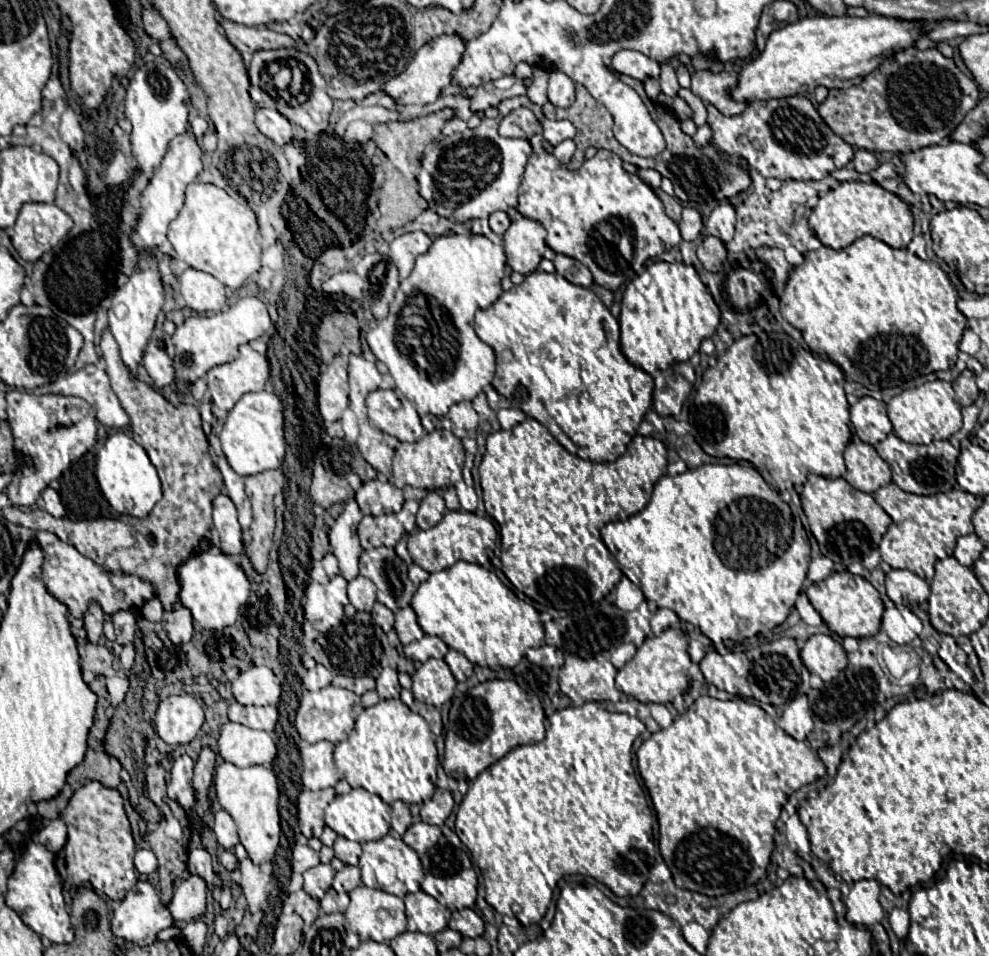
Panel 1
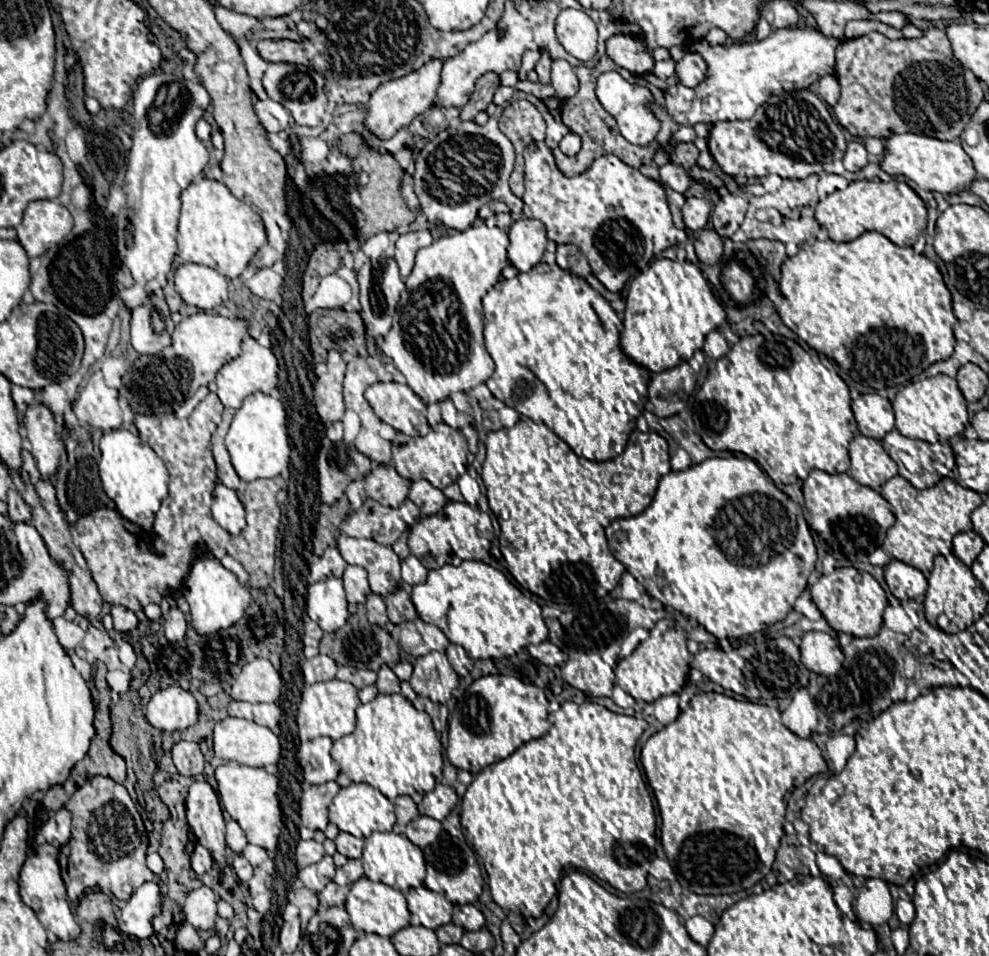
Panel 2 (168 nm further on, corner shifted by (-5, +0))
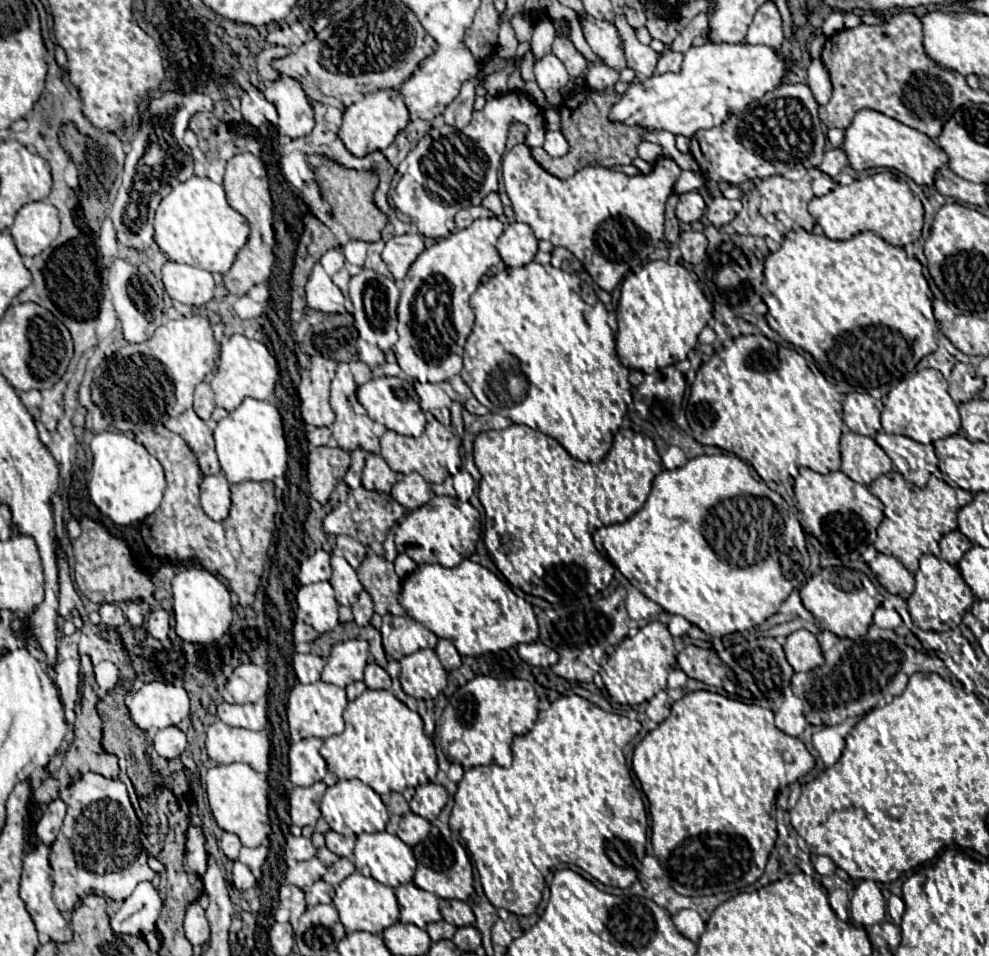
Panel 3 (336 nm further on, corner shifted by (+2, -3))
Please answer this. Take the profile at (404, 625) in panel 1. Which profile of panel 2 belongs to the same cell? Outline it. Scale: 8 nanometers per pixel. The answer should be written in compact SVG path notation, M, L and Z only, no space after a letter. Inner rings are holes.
M397 592L397 596L389 596L389 600L385 600L387 608L389 608L389 620L393 624L401 624L401 622L411 622L417 620L417 610L409 598L409 592Z

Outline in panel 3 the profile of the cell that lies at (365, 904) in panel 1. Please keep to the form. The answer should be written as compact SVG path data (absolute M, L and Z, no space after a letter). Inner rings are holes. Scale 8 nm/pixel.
M352 873L348 875L338 887L336 887L336 895L334 895L334 905L340 913L340 921L346 927L346 933L352 931L370 931L370 933L382 933L386 927L394 925L400 917L398 913L398 903L396 903L396 895L394 889L378 883L376 879L364 877L362 873Z

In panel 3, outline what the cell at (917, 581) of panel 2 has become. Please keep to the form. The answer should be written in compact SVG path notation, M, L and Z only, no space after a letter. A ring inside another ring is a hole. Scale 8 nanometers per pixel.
M878 553L868 565L874 571L878 583L890 593L908 597L914 591L914 575L898 559Z

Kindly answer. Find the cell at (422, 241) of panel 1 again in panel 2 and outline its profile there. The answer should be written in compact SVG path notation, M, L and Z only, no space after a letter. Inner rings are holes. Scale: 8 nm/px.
M419 230L419 232L409 232L409 234L403 234L399 236L397 244L395 244L395 260L399 264L399 270L401 270L401 278L405 280L411 270L413 270L413 258L415 258L415 252L423 246L429 246L433 242L429 230Z

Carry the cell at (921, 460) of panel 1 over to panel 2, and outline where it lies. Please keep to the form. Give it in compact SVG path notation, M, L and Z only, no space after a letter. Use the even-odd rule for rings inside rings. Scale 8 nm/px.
M897 430L889 432L885 438L883 438L883 448L885 452L897 462L899 466L899 476L903 476L907 482L911 482L917 490L923 490L923 488L931 488L935 486L941 478L949 476L953 478L953 468L955 468L955 456L953 456L953 450L949 444L927 444L923 440L911 440L907 436L901 436Z

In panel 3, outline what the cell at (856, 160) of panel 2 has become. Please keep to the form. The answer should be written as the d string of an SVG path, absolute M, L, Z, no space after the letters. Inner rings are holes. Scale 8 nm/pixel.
M828 149L828 151L824 151L824 159L818 169L828 173L830 177L834 177L840 173L840 169L844 165L846 165L846 155L842 155L842 151L838 151L838 149Z

